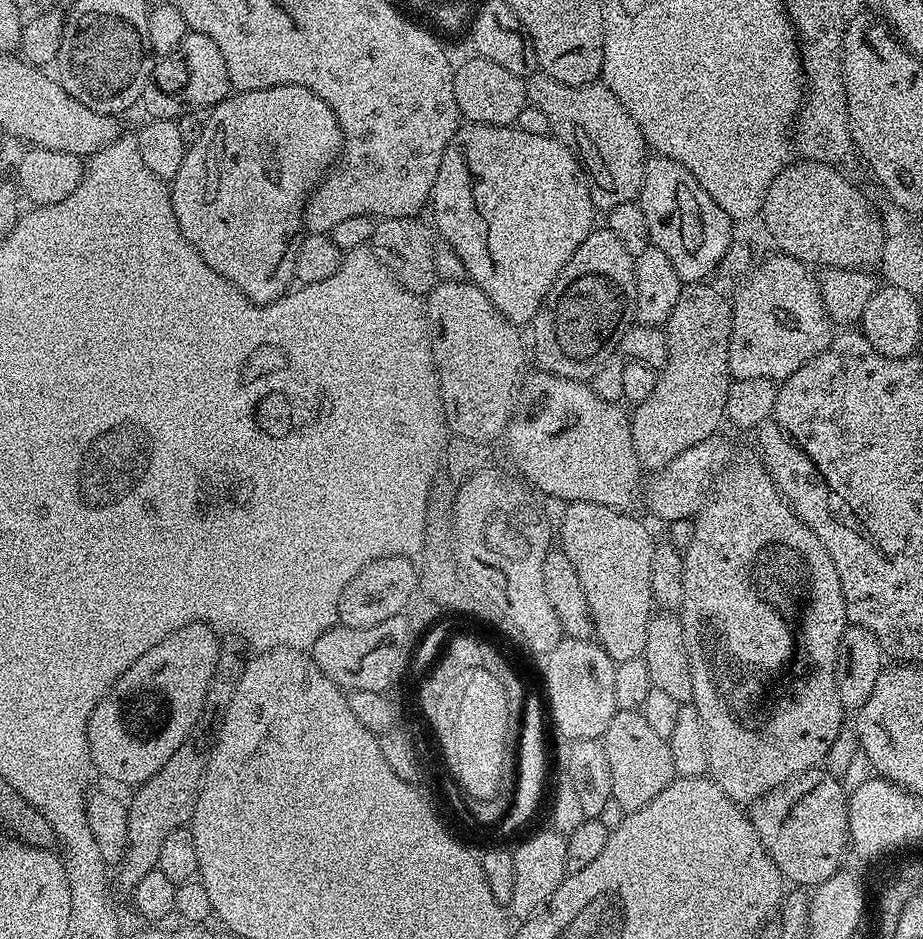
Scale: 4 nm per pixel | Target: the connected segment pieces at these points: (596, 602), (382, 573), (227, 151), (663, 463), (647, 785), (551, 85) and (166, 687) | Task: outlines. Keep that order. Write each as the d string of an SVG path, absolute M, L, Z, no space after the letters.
M571 502L565 508L568 509L565 510L564 517L560 520L560 528L558 524L558 544L566 554L566 558L570 558L575 572L578 573L579 580L582 581L582 590L586 593L586 606L590 606L595 639L598 641L600 647L606 650L606 654L610 654L610 658L616 661L617 665L626 662L628 659L643 657L644 651L646 650L646 630L650 626L654 615L652 591L650 590L650 558L654 558L657 541L655 539L652 540L651 530L642 521L635 520L632 514L619 508L602 506L598 502Z
M383 556L358 570L354 578L342 590L342 598L338 598L338 621L343 627L353 628L354 630L366 630L366 626L378 626L378 622L386 622L386 618L394 618L405 611L404 607L408 604L412 592L418 588L418 568L415 563L407 556Z
M294 84L237 91L208 114L204 129L188 145L182 170L170 184L174 218L212 270L238 285L240 293L252 303L269 304L293 287L304 205L341 150L338 118L317 94Z
M688 282L681 287L678 302L674 304L666 325L668 361L659 369L654 394L650 394L646 402L635 405L630 412L634 454L640 459L641 469L667 468L670 461L682 454L682 450L690 450L690 446L698 446L698 442L713 439L719 433L716 431L720 423L725 423L726 394L733 381L730 370L732 305L733 301L729 297L727 300L712 282Z
M617 710L614 718L610 718L610 726L605 730L602 739L606 750L606 759L610 761L612 799L615 807L624 808L625 813L636 812L642 806L646 806L646 802L658 798L658 794L662 794L662 790L666 790L666 786L670 786L673 780L677 779L676 771L674 770L674 758L670 758L668 741L662 739L646 723L646 718L642 718L642 714L639 711Z
M537 70L526 80L526 100L546 114L551 135L576 154L590 181L593 209L607 214L623 203L639 201L650 149L638 122L608 85L593 82L570 86Z
M200 620L187 623L146 650L115 680L88 719L89 759L95 771L135 788L168 762L200 716L221 639L217 629Z

